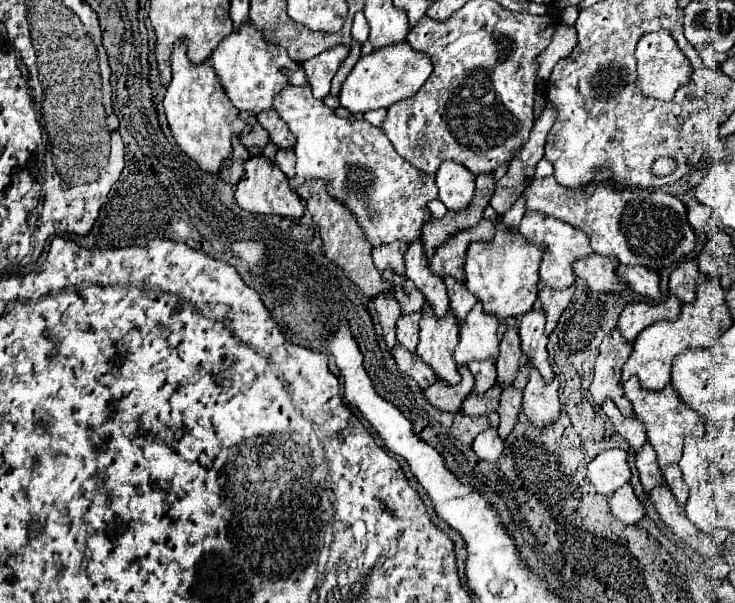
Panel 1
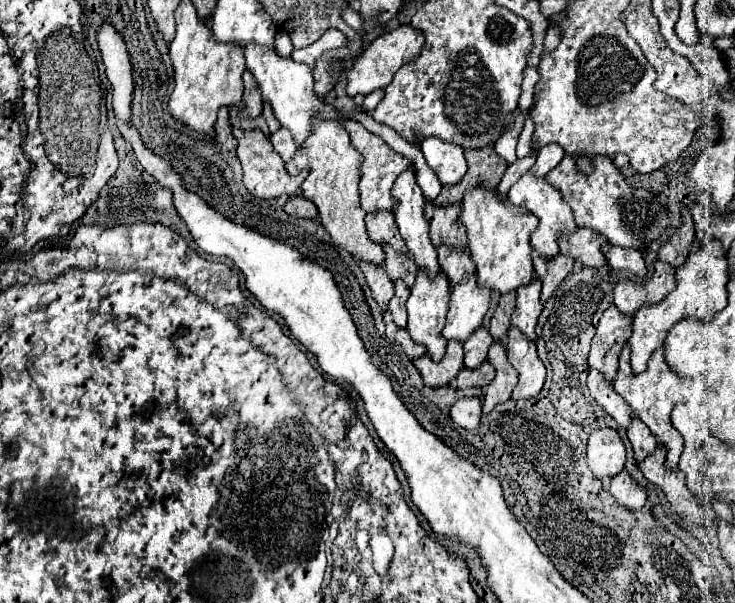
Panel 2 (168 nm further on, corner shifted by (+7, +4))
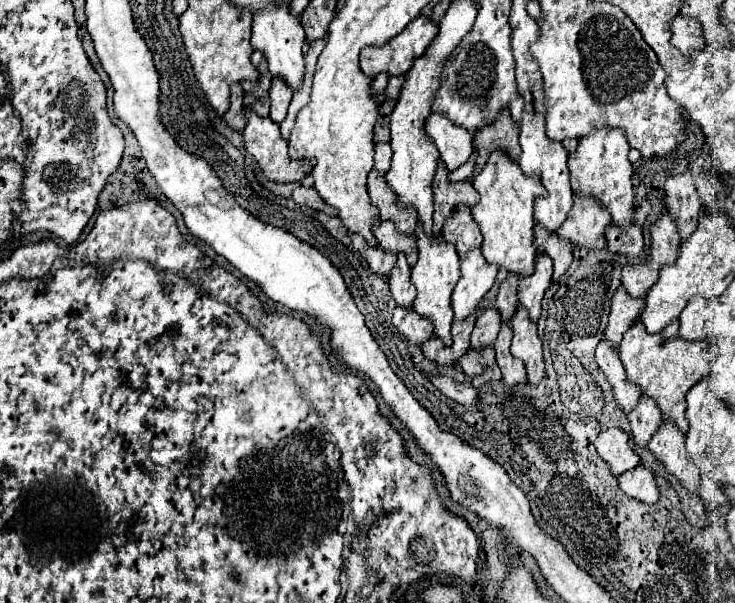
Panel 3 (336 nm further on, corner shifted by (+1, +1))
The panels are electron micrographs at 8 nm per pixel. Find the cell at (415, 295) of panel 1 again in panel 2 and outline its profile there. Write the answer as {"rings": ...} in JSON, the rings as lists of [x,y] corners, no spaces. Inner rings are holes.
{"rings":[[[383,246],[383,250],[385,250],[385,270],[387,270],[389,278],[393,282],[403,280],[407,284],[407,288],[411,288],[417,278],[417,268],[411,262],[411,256],[395,254],[395,250],[391,250],[391,246]]]}

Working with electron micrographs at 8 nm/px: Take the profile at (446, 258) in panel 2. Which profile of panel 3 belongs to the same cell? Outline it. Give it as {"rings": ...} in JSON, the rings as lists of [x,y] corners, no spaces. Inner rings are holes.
{"rings":[[[457,205],[453,213],[449,213],[443,225],[443,237],[457,247],[459,257],[465,257],[465,253],[479,247],[483,241],[481,231],[465,205]]]}

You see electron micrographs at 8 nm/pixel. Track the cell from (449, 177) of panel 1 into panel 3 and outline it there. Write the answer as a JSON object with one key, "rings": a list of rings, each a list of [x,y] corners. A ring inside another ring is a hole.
{"rings":[[[431,111],[429,117],[425,119],[425,131],[433,139],[449,171],[455,171],[459,165],[463,165],[469,159],[473,151],[471,149],[473,135],[467,129],[449,121],[445,113]]]}

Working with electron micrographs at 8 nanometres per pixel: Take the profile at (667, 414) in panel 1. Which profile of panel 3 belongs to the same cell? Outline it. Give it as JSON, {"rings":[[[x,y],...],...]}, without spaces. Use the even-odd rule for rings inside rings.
{"rings":[[[679,319],[667,325],[661,333],[647,333],[645,325],[635,321],[635,325],[623,335],[623,341],[619,345],[619,355],[623,361],[623,367],[627,371],[629,381],[637,383],[641,391],[649,397],[653,397],[663,413],[665,419],[675,421],[683,431],[687,431],[687,401],[685,393],[711,371],[711,361],[707,359],[707,341],[687,341],[679,337]]]}

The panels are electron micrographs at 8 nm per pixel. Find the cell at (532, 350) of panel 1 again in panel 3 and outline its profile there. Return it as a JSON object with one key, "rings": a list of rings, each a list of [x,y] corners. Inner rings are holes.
{"rings":[[[539,253],[535,259],[535,271],[529,277],[519,281],[519,305],[529,311],[531,321],[537,321],[541,315],[541,299],[551,285],[553,261],[547,253]]]}

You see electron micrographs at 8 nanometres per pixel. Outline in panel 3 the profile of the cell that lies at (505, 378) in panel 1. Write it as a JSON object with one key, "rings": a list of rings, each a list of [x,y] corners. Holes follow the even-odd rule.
{"rings":[[[511,273],[503,279],[497,291],[497,309],[503,321],[509,321],[517,309],[517,283],[519,283],[519,275]]]}

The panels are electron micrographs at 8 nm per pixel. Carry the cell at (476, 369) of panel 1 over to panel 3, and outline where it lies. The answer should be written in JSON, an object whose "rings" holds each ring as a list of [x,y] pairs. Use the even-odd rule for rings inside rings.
{"rings":[[[495,307],[489,309],[481,309],[477,315],[477,323],[475,329],[471,333],[471,347],[481,349],[485,345],[491,345],[499,333],[501,327],[501,315]]]}

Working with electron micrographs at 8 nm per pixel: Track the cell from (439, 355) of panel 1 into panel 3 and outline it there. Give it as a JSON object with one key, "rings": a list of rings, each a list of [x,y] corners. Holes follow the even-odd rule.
{"rings":[[[417,223],[415,229],[415,237],[419,243],[419,259],[417,263],[411,267],[411,281],[417,287],[417,297],[413,301],[413,309],[417,313],[421,313],[423,317],[429,317],[435,325],[435,335],[441,337],[445,341],[445,345],[449,345],[451,341],[451,321],[453,321],[453,311],[449,305],[449,297],[453,291],[453,285],[457,283],[459,277],[459,255],[455,251],[455,245],[449,245],[449,241],[445,241],[441,235],[427,235],[423,231],[423,223]]]}

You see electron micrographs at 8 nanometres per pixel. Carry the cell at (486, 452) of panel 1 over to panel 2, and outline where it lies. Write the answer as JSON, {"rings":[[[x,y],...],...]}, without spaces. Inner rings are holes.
{"rings":[[[461,398],[451,406],[451,420],[465,430],[479,430],[481,424],[481,402],[479,398]]]}

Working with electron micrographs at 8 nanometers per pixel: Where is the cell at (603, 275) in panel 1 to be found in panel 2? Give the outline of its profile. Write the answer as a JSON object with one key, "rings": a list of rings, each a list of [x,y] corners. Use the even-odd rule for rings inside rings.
{"rings":[[[577,228],[575,234],[559,240],[561,254],[579,260],[587,268],[601,268],[607,264],[601,252],[603,244],[607,244],[607,238],[595,234],[593,230],[583,230],[583,228]]]}

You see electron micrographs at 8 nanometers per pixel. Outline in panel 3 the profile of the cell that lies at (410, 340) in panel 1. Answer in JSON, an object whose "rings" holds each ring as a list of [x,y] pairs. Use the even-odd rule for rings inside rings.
{"rings":[[[405,253],[397,255],[397,263],[393,267],[393,273],[389,275],[389,285],[391,285],[391,293],[393,293],[393,299],[397,301],[397,305],[413,303],[415,285],[409,279],[409,265],[405,259]]]}

